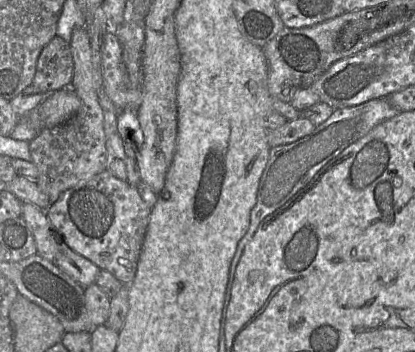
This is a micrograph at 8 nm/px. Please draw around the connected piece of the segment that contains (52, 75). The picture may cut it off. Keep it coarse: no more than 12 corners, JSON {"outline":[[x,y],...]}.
{"outline":[[54,36],[32,85],[53,93],[71,85],[70,43]]}

